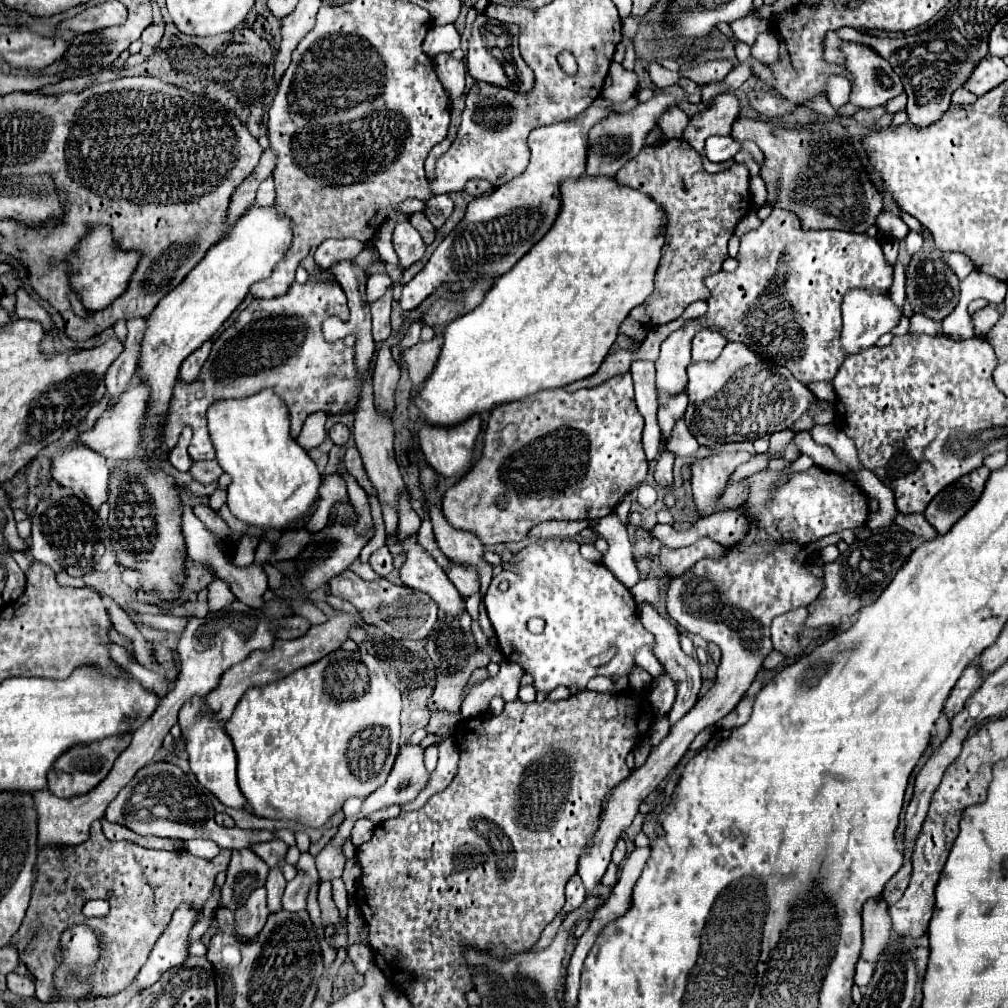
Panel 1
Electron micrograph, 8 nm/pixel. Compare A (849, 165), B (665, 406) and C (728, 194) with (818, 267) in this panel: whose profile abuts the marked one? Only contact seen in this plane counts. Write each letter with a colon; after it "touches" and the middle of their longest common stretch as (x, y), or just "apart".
A: touches (816, 229)
B: touches (669, 394)
C: touches (706, 285)

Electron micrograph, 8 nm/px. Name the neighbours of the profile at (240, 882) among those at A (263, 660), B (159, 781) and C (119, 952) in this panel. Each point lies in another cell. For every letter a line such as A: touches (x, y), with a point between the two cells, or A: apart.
A: apart
B: touches (241, 849)
C: touches (229, 860)

